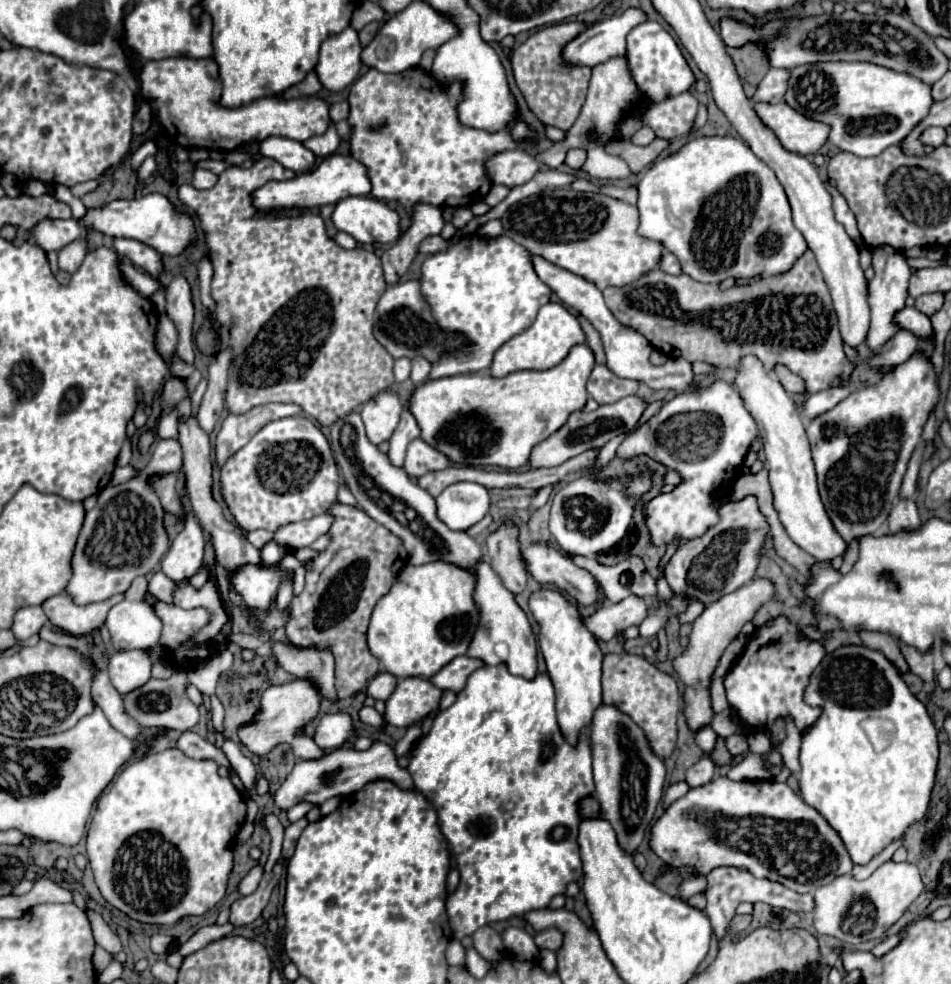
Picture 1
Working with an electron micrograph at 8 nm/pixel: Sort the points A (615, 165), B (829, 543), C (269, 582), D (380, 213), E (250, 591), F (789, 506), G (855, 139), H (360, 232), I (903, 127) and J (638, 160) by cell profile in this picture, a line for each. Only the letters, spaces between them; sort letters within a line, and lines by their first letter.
A
B F
C E
D H
G I
J

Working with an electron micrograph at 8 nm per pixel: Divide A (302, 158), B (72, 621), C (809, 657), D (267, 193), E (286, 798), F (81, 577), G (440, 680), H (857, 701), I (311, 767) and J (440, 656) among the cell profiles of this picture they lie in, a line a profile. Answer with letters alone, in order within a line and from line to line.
A
B
C
D
E I
F
G
H
J

